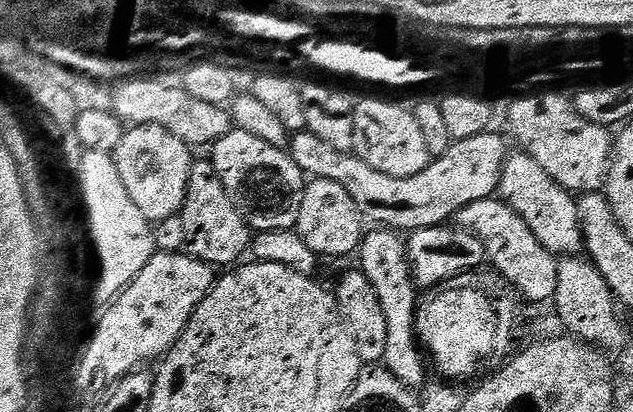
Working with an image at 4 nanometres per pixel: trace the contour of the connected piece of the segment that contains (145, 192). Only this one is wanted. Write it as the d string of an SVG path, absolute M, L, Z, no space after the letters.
M135 124L129 131L123 132L112 156L129 199L148 222L157 223L181 212L194 162L190 153L191 146L170 134L160 124Z

